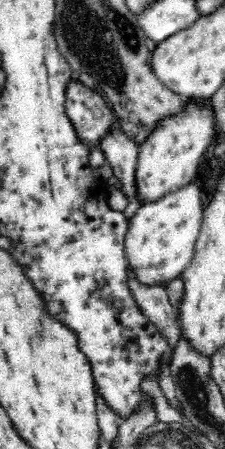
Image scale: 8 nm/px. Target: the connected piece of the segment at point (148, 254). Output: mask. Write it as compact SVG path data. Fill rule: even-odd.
M195 181L181 186L173 193L165 193L165 197L144 204L133 220L129 222L128 233L125 239L125 251L128 258L128 266L131 267L143 284L166 285L172 280L180 277L185 271L185 267L193 260L194 249L201 229L203 211L206 197L201 195L199 185Z

